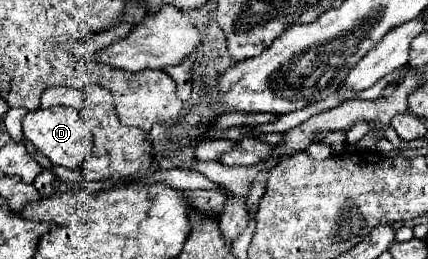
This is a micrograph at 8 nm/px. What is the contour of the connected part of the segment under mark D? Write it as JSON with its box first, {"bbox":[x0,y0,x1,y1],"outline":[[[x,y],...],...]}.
{"bbox":[23,107,93,169],"outline":[[[49,107],[27,113],[23,119],[23,135],[29,139],[53,165],[61,165],[67,169],[79,169],[85,157],[93,149],[93,135],[87,129],[81,115],[71,107]]]}

